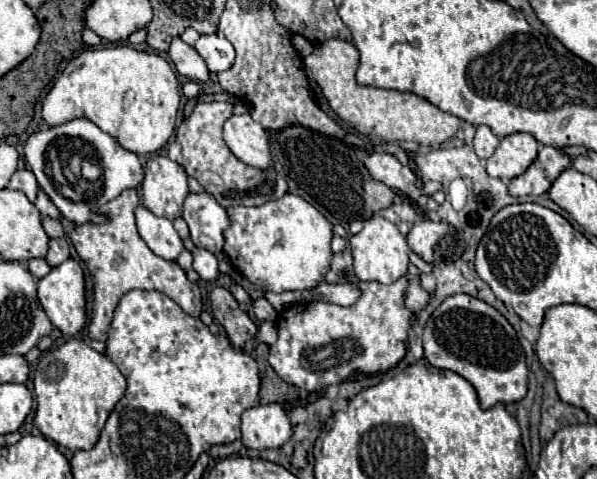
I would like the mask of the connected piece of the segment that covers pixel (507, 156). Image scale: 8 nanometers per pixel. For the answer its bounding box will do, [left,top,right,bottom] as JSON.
[486,134,538,180]

